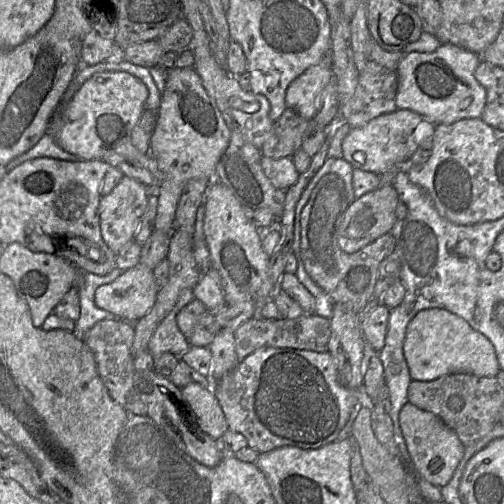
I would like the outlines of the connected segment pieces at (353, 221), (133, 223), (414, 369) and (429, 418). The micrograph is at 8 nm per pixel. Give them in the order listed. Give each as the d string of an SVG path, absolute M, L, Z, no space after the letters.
M392 185L380 186L355 199L346 209L342 222L337 230L337 243L346 253L354 253L372 243L393 228L396 218L396 207L399 195Z
M124 176L112 192L101 198L98 214L101 235L106 245L116 255L122 247L134 239L145 214L149 188L136 179Z
M442 308L424 309L415 315L406 329L403 353L412 381L432 381L453 373L496 377L500 371L489 339L463 318Z
M407 403L399 414L399 425L412 463L412 471L437 487L444 487L451 480L460 463L465 446L459 437L440 417Z

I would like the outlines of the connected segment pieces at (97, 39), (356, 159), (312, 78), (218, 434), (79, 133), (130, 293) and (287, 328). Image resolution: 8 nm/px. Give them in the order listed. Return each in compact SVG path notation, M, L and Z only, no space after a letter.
M92 29L82 41L81 61L83 65L94 65L99 62L121 62L124 60L124 49L114 40L102 38Z
M396 109L394 112L372 119L362 127L351 128L342 142L342 158L353 168L377 175L385 173L395 165L405 165L406 170L409 159L421 146L421 139L413 138L415 129L425 128L425 132L432 138L435 126L434 123L412 110Z
M331 51L316 65L295 78L286 90L286 106L307 121L313 119L320 95L332 79Z
M192 382L182 388L182 397L200 429L214 440L220 440L228 430L228 424L213 389Z
M103 71L93 74L76 91L63 111L63 123L56 134L56 143L66 152L80 157L82 160L101 159L104 155L117 153L132 159L149 170L161 182L163 174L158 168L156 159L149 153L141 153L131 142L131 132L137 124L148 97L146 85L137 77L125 71Z
M138 263L113 282L98 287L94 300L98 308L111 312L119 319L137 322L153 308L159 290L160 287L155 280L153 269Z
M303 313L301 316L294 319L262 319L253 317L234 331L235 350L239 362L255 350L263 347L293 348L315 352L326 352L328 350L330 336L330 319L315 313Z

